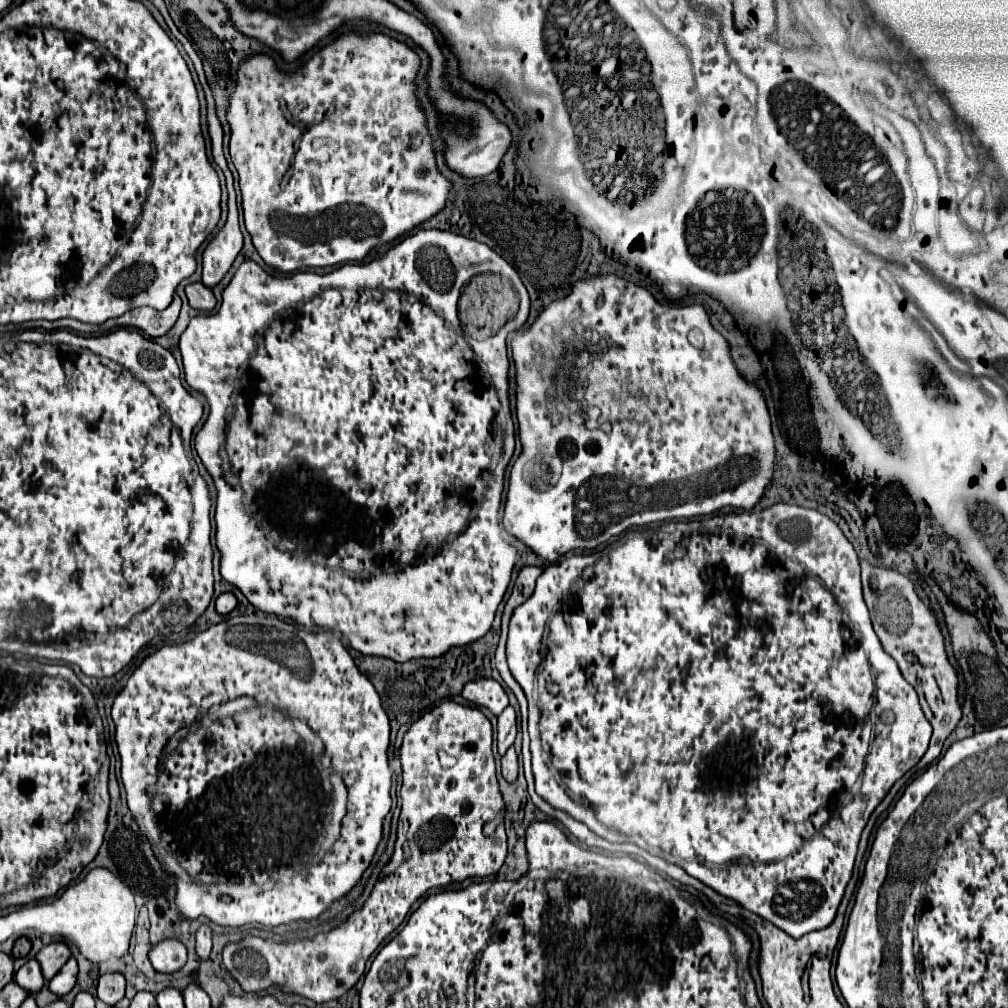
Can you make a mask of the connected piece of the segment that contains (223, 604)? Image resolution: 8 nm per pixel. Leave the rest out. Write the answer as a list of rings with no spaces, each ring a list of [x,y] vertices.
[[[221,593],[215,603],[217,603],[217,613],[221,613],[221,615],[227,615],[237,607],[237,599],[233,593]]]

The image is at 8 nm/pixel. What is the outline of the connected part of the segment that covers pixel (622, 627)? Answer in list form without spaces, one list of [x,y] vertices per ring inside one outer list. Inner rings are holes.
[[[775,503],[761,511],[715,515],[691,523],[661,523],[619,547],[589,555],[574,553],[549,565],[537,579],[533,595],[511,615],[507,665],[527,695],[529,723],[537,723],[539,719],[537,727],[529,727],[531,763],[539,797],[585,823],[595,835],[611,843],[635,843],[669,863],[679,863],[681,869],[719,895],[741,903],[743,909],[773,923],[791,937],[801,937],[831,925],[851,879],[857,843],[869,815],[893,783],[919,763],[931,739],[931,725],[921,711],[915,689],[903,679],[897,663],[885,653],[871,627],[861,593],[859,558],[853,545],[829,517],[789,503]],[[817,579],[827,579],[827,589]],[[545,625],[549,627],[549,635],[543,643]],[[861,773],[861,789],[853,795],[853,801],[843,807],[841,795],[851,791]],[[827,819],[829,823],[823,827]]]

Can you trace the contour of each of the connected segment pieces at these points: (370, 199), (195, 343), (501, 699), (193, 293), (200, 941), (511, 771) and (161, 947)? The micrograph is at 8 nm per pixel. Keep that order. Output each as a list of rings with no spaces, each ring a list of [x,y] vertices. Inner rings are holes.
[[[349,33],[349,35],[341,35],[335,43],[323,47],[305,63],[303,69],[295,73],[281,75],[281,71],[275,69],[273,61],[267,63],[263,55],[249,57],[239,65],[237,85],[235,85],[235,93],[229,99],[229,113],[227,113],[227,121],[231,125],[229,153],[231,153],[233,165],[239,171],[245,227],[253,239],[257,253],[263,257],[267,265],[289,273],[305,267],[333,267],[337,263],[361,261],[373,247],[397,239],[399,235],[417,227],[421,221],[435,215],[435,211],[443,209],[449,193],[449,181],[435,167],[435,155],[431,147],[431,135],[425,125],[425,113],[421,111],[417,99],[409,97],[413,95],[413,79],[419,69],[419,57],[409,47],[399,47],[399,45],[405,45],[405,43],[399,43],[381,33],[371,33],[369,37]]]
[[[419,229],[419,231],[417,231],[417,233],[413,233],[413,235],[407,235],[407,237],[405,237],[405,239],[403,239],[403,241],[399,241],[399,243],[395,243],[395,245],[393,245],[393,247],[391,247],[391,249],[389,249],[389,251],[387,251],[387,253],[385,253],[385,255],[381,255],[381,257],[375,257],[375,259],[373,259],[373,261],[369,261],[369,263],[347,263],[347,265],[343,265],[343,267],[341,267],[341,269],[335,269],[335,271],[331,271],[331,273],[325,273],[325,275],[317,275],[317,273],[315,273],[315,272],[313,272],[313,271],[312,271],[312,270],[304,270],[304,271],[299,271],[299,273],[291,273],[291,275],[269,275],[269,273],[267,273],[267,271],[263,271],[263,267],[259,267],[259,265],[257,265],[257,263],[255,263],[255,261],[245,261],[245,263],[243,263],[243,265],[241,265],[241,267],[239,267],[239,269],[237,269],[237,273],[235,273],[235,275],[233,275],[233,279],[231,279],[231,283],[229,283],[229,285],[227,285],[227,287],[225,287],[225,291],[223,291],[223,305],[221,305],[221,307],[219,307],[219,311],[217,311],[217,313],[211,313],[211,315],[197,315],[197,317],[193,317],[193,319],[191,319],[191,323],[189,323],[189,327],[187,327],[187,329],[185,329],[185,331],[183,331],[183,335],[181,335],[181,341],[179,341],[179,349],[181,349],[181,357],[183,357],[183,367],[185,367],[185,381],[187,381],[187,385],[189,385],[189,387],[191,387],[191,389],[197,389],[197,391],[199,391],[199,393],[201,393],[201,395],[205,395],[205,399],[207,399],[207,403],[209,403],[209,417],[207,417],[207,421],[205,421],[205,423],[203,423],[203,427],[201,427],[201,431],[199,431],[199,433],[197,433],[197,435],[195,435],[195,449],[197,449],[197,455],[199,455],[199,457],[201,457],[201,463],[203,463],[203,465],[205,465],[205,469],[207,469],[207,471],[209,471],[209,475],[211,475],[211,477],[213,477],[213,483],[215,483],[215,489],[217,489],[217,507],[215,507],[215,521],[217,521],[217,535],[215,535],[215,541],[217,541],[217,549],[219,549],[219,553],[221,553],[221,575],[223,575],[223,579],[225,579],[225,581],[229,581],[229,583],[233,583],[233,585],[235,585],[235,587],[239,587],[239,589],[241,589],[241,593],[243,593],[243,595],[245,595],[245,597],[247,597],[247,601],[249,601],[249,603],[251,603],[251,605],[253,605],[253,607],[257,607],[257,609],[261,609],[261,611],[265,611],[265,613],[275,613],[275,615],[279,615],[279,617],[289,617],[289,619],[291,619],[291,621],[297,621],[297,623],[299,623],[299,625],[303,625],[303,627],[307,627],[307,629],[317,629],[317,627],[321,627],[321,629],[331,629],[331,631],[339,631],[339,633],[343,633],[343,635],[345,635],[345,639],[347,639],[347,641],[349,641],[349,645],[351,645],[351,647],[353,647],[353,649],[357,649],[357,651],[361,651],[361,653],[363,653],[363,655],[379,655],[379,657],[387,657],[387,659],[393,659],[393,661],[399,661],[399,663],[403,663],[403,661],[409,661],[409,659],[419,659],[419,657],[441,657],[441,655],[443,655],[443,653],[447,653],[447,651],[449,651],[449,649],[451,649],[451,647],[459,647],[459,645],[467,645],[467,643],[473,643],[473,641],[477,641],[477,639],[481,639],[481,637],[483,637],[483,635],[485,635],[485,633],[487,633],[487,631],[489,631],[489,629],[491,629],[491,623],[493,623],[493,617],[495,617],[495,611],[497,611],[497,605],[499,605],[499,603],[501,603],[501,599],[503,599],[503,595],[505,595],[505,591],[507,591],[507,588],[508,588],[508,587],[509,587],[509,584],[510,584],[510,581],[511,581],[511,575],[512,575],[512,573],[513,573],[513,569],[514,569],[514,567],[515,567],[515,566],[516,566],[516,565],[518,565],[518,564],[519,564],[519,555],[520,555],[520,554],[519,554],[519,553],[521,553],[521,547],[524,547],[524,546],[521,546],[521,545],[522,545],[522,544],[521,544],[521,543],[520,543],[520,541],[519,541],[519,540],[517,540],[517,539],[516,539],[516,538],[514,538],[514,537],[513,537],[513,536],[511,536],[511,535],[509,535],[509,534],[508,534],[508,533],[506,533],[506,531],[505,531],[505,530],[504,530],[504,528],[503,528],[503,525],[502,525],[502,521],[501,521],[501,518],[500,518],[500,516],[499,516],[499,510],[500,510],[500,507],[501,507],[501,496],[502,496],[502,493],[503,493],[503,480],[504,480],[504,473],[505,473],[505,469],[503,469],[503,470],[499,470],[499,467],[501,467],[501,468],[502,468],[502,467],[504,467],[504,466],[505,466],[505,461],[503,461],[503,458],[502,458],[502,457],[510,457],[510,459],[511,459],[511,457],[512,457],[512,456],[513,456],[513,452],[514,452],[514,448],[515,448],[515,433],[514,433],[514,431],[510,431],[510,433],[508,433],[508,434],[507,434],[507,435],[506,435],[506,434],[505,434],[505,431],[503,431],[503,427],[501,427],[501,425],[498,425],[498,424],[497,424],[497,423],[499,423],[499,421],[495,421],[495,417],[496,417],[496,415],[497,415],[497,413],[499,413],[499,409],[500,409],[500,411],[510,411],[510,401],[509,401],[509,359],[507,359],[507,347],[505,347],[505,339],[507,339],[507,335],[509,335],[509,333],[511,333],[511,331],[515,331],[515,329],[521,329],[521,327],[523,327],[523,325],[525,325],[525,321],[527,321],[527,317],[529,317],[529,293],[527,293],[527,289],[525,289],[525,285],[523,285],[523,283],[521,283],[521,279],[519,279],[519,275],[517,275],[517,273],[515,273],[515,268],[514,268],[514,267],[513,267],[513,266],[512,266],[512,265],[511,265],[511,264],[510,264],[510,263],[508,263],[508,262],[507,262],[507,261],[506,261],[506,260],[505,260],[505,259],[504,259],[504,258],[502,258],[502,257],[499,257],[499,255],[498,255],[498,254],[497,254],[497,253],[495,253],[495,251],[493,251],[493,249],[489,249],[489,247],[487,247],[487,245],[485,245],[485,243],[479,243],[479,241],[475,241],[475,239],[469,239],[469,237],[463,237],[463,235],[455,235],[455,233],[449,233],[449,231],[439,231],[439,229]],[[485,271],[491,271],[491,273],[507,273],[507,277],[509,277],[509,279],[511,279],[511,283],[513,283],[513,287],[515,287],[515,291],[517,291],[517,293],[519,293],[519,299],[521,299],[521,307],[519,307],[519,311],[517,311],[517,315],[515,315],[515,319],[511,319],[511,321],[507,321],[507,325],[503,325],[503,327],[501,327],[501,329],[499,329],[499,333],[495,333],[495,335],[493,335],[493,337],[487,337],[487,339],[476,339],[476,340],[479,340],[479,341],[473,341],[473,337],[469,337],[469,335],[467,335],[467,333],[463,333],[463,323],[461,323],[461,317],[459,317],[459,299],[461,299],[461,295],[460,295],[460,297],[459,297],[459,293],[461,293],[461,289],[463,289],[463,287],[465,287],[465,285],[467,285],[467,283],[469,283],[469,279],[471,279],[471,277],[473,277],[473,275],[477,275],[477,273],[485,273]],[[237,383],[239,383],[239,391],[241,391],[241,399],[237,399],[237,401],[235,401],[235,403],[233,403],[233,401],[231,401],[231,393],[233,393],[233,391],[235,391],[235,387],[237,387]],[[223,441],[225,441],[225,451],[227,451],[227,457],[229,457],[229,463],[231,463],[231,473],[233,473],[233,475],[235,475],[235,477],[237,477],[237,483],[239,483],[239,485],[238,485],[238,484],[237,484],[237,485],[232,485],[232,484],[230,484],[230,483],[228,483],[228,482],[227,482],[227,481],[225,481],[225,479],[223,479],[223,475],[221,475],[221,457],[219,457],[219,449],[221,449],[221,445],[223,445]],[[309,547],[315,547],[315,551],[319,551],[319,553],[317,553],[317,555],[313,555],[313,553],[311,553],[311,551],[307,551],[307,549],[309,549]]]
[[[477,679],[463,687],[461,693],[467,701],[475,703],[477,707],[487,707],[493,715],[499,715],[507,705],[507,693],[495,679]]]
[[[191,283],[185,287],[185,293],[187,293],[187,299],[189,299],[189,305],[193,309],[199,309],[199,311],[211,311],[215,307],[215,295],[209,287],[205,287],[203,283]]]
[[[201,925],[197,931],[197,955],[201,961],[209,959],[211,953],[211,929],[207,925]]]
[[[513,747],[501,759],[501,773],[507,783],[513,783],[517,779],[517,753]]]
[[[165,939],[149,953],[151,965],[159,973],[175,973],[187,963],[187,949],[177,939]]]

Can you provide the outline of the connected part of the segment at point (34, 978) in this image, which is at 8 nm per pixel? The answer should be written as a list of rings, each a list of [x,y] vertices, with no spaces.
[[[29,959],[13,977],[13,981],[25,989],[29,995],[37,995],[41,991],[41,987],[45,985],[45,979],[41,975],[41,969],[39,969],[39,963],[35,959]]]

